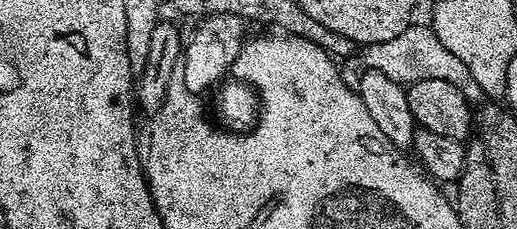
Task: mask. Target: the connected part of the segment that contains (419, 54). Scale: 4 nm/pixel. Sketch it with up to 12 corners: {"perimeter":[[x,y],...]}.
{"perimeter":[[413,24],[359,51],[364,70],[407,88],[446,80],[469,104],[485,101],[470,68]]}

